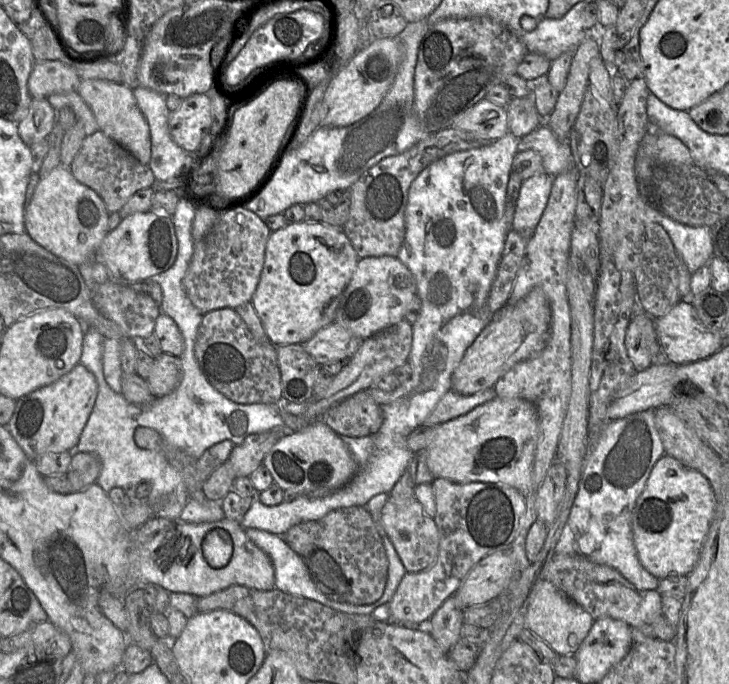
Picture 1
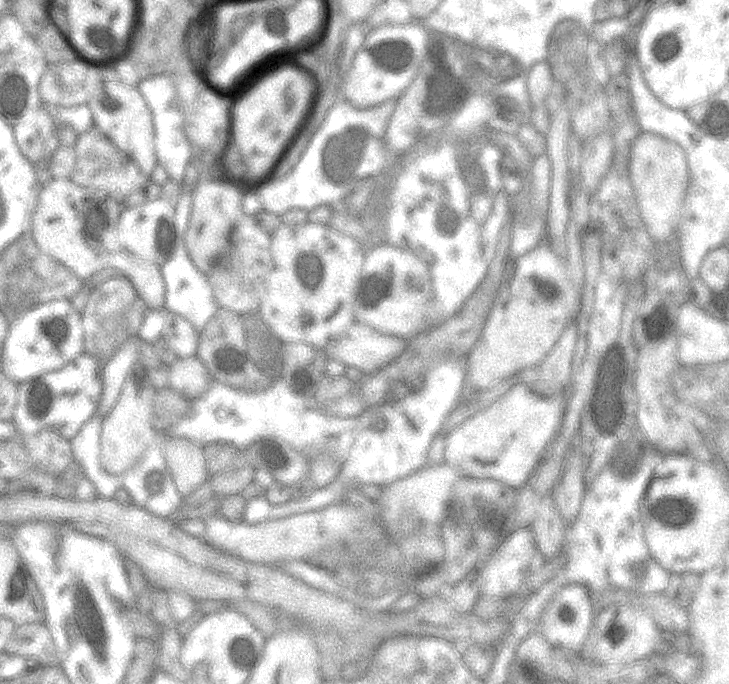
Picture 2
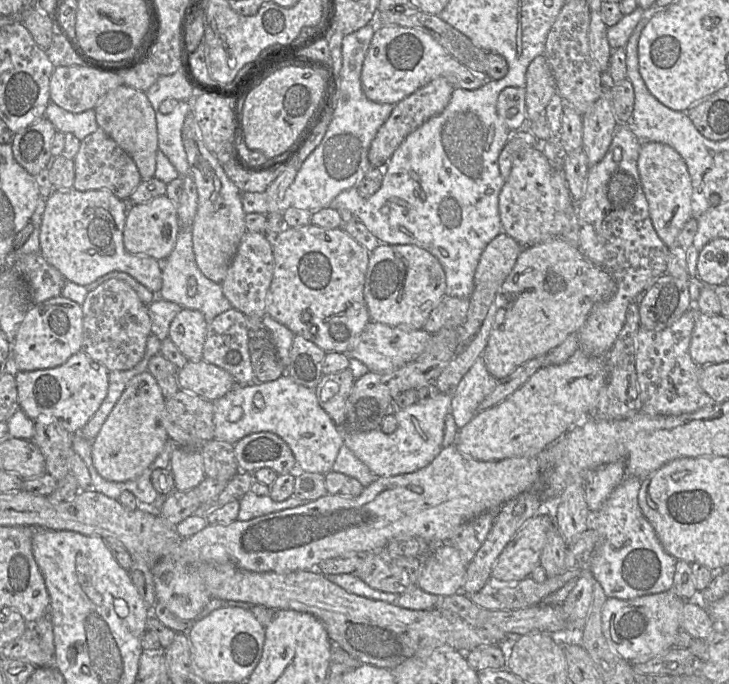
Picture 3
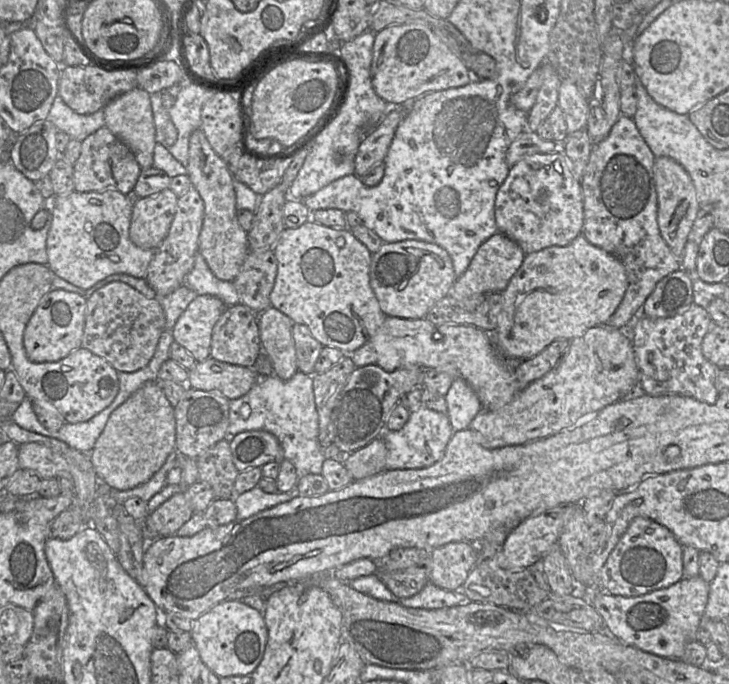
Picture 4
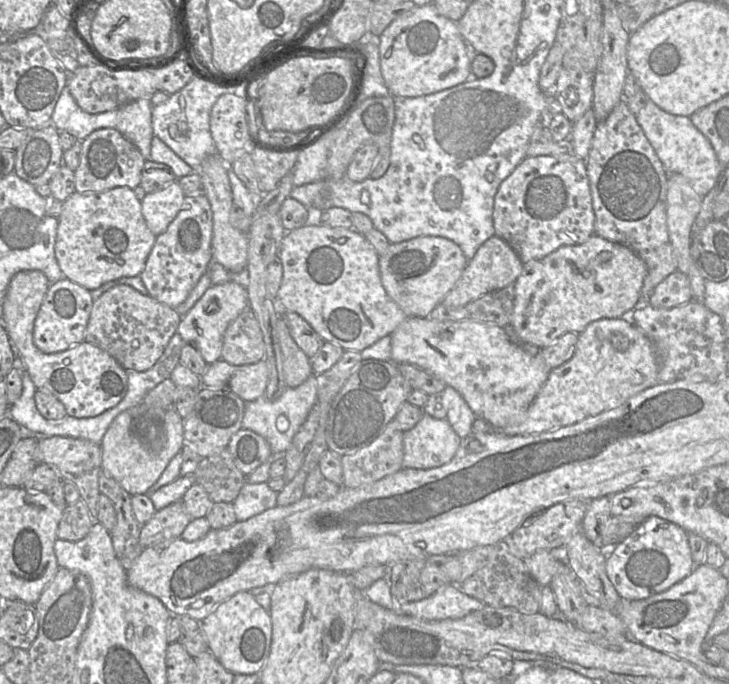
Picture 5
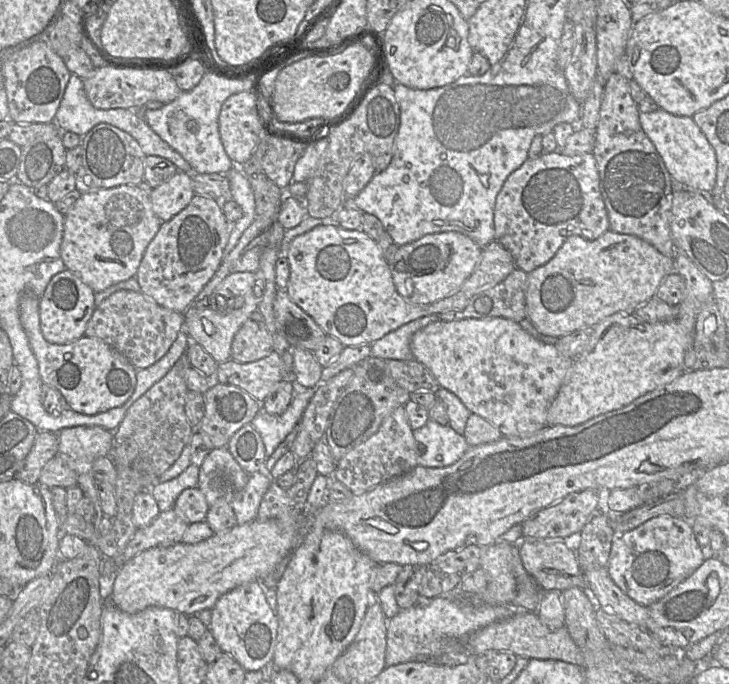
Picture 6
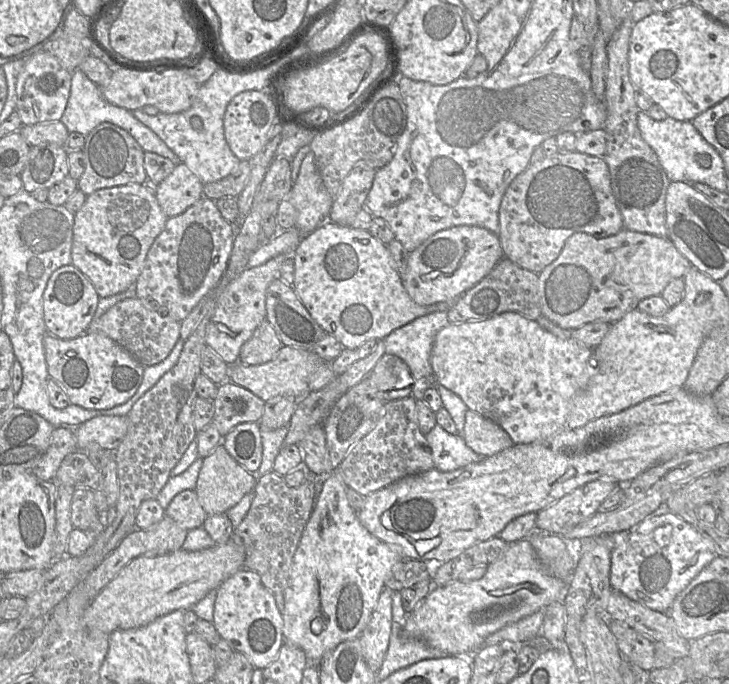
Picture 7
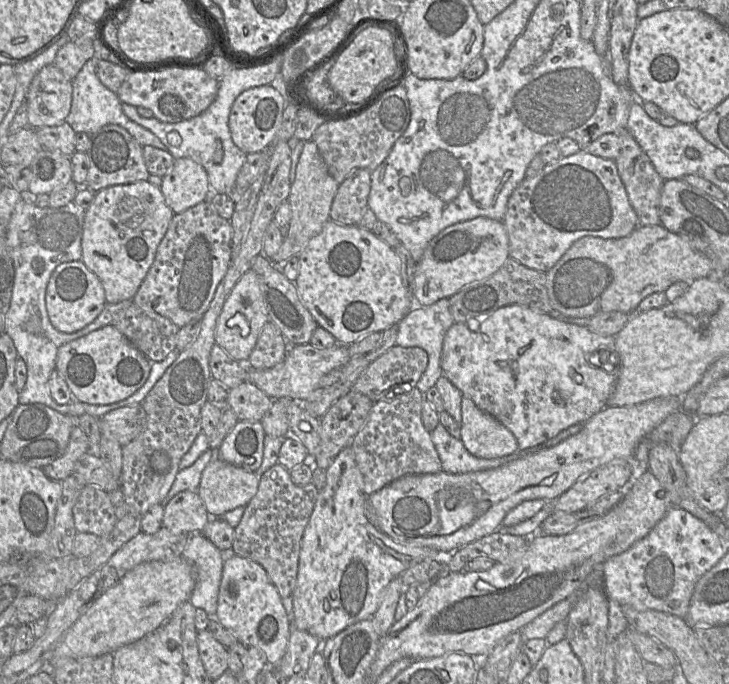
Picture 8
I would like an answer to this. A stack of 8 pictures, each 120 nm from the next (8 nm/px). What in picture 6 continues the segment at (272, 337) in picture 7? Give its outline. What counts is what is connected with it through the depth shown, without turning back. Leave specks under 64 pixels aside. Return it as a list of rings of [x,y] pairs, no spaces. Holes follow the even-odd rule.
[[[256,310],[234,335],[231,359],[240,363],[249,363],[268,356],[272,351],[272,338],[262,315]]]

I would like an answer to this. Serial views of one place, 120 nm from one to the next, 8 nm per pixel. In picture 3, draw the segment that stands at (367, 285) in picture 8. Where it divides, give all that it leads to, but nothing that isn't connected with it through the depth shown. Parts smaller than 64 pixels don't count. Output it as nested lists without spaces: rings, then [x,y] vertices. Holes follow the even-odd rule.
[[[312,223],[301,227],[284,226],[272,238],[274,271],[266,296],[266,314],[327,352],[348,354],[371,321],[364,299],[365,275],[370,252],[341,227],[325,229]],[[502,231],[482,252],[474,274],[474,286],[487,282],[502,283],[522,249],[516,240]]]

